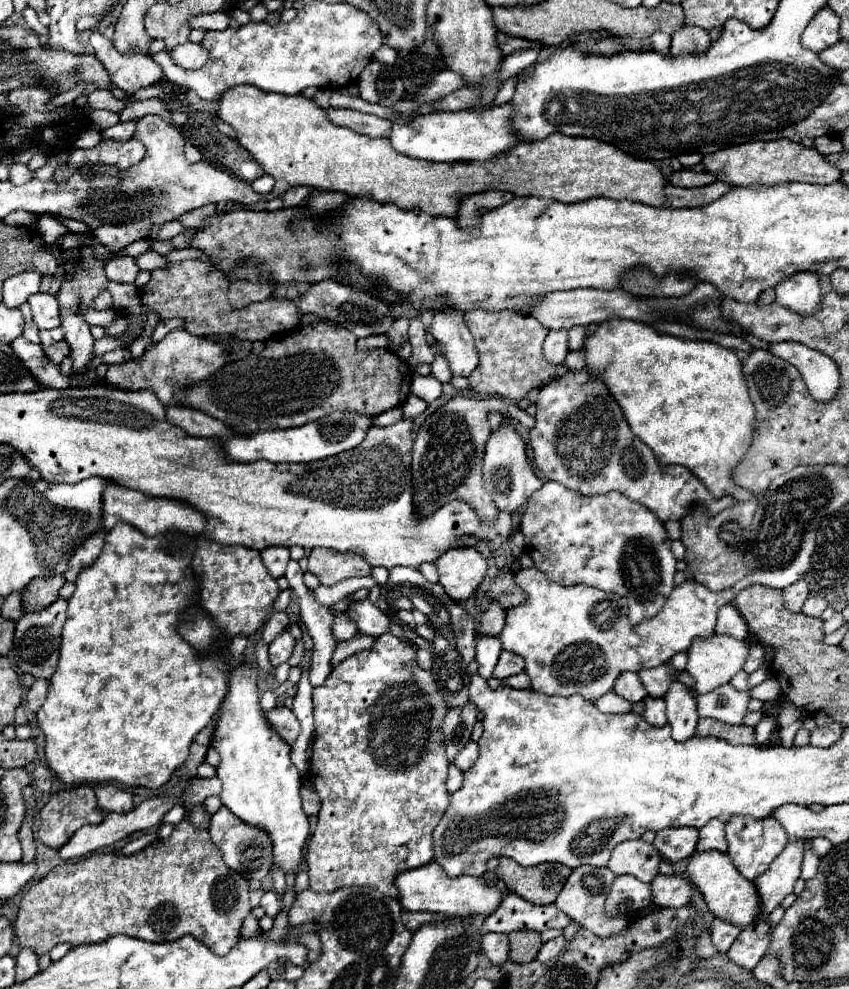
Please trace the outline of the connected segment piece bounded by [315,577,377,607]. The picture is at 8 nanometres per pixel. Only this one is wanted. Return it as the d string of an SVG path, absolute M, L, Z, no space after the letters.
M371 577L347 579L347 581L343 581L343 583L333 585L333 587L321 585L321 587L315 589L315 599L321 601L323 605L327 605L327 607L333 607L337 601L345 599L347 595L351 595L351 593L355 593L355 591L359 591L359 589L371 589L371 587L375 587L375 585L377 585L377 583L375 583Z

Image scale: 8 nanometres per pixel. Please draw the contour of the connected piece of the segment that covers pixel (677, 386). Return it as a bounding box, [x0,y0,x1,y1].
[585,317,755,501]

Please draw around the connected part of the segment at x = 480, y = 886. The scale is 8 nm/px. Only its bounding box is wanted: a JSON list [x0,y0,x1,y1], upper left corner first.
[395,861,507,917]

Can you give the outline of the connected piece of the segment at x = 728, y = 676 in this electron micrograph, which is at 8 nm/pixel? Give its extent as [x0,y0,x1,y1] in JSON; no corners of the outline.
[689,635,749,693]

